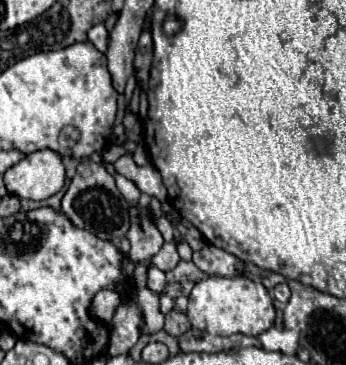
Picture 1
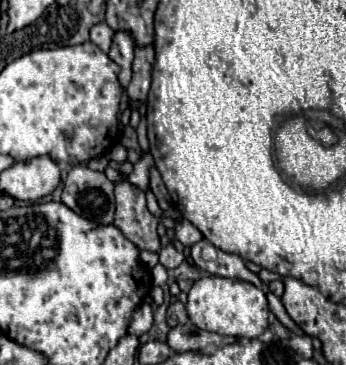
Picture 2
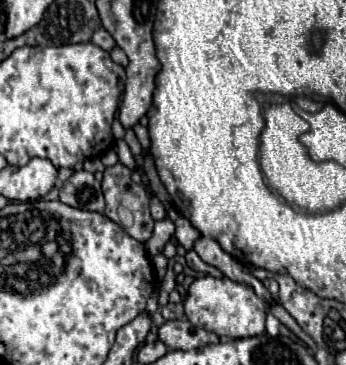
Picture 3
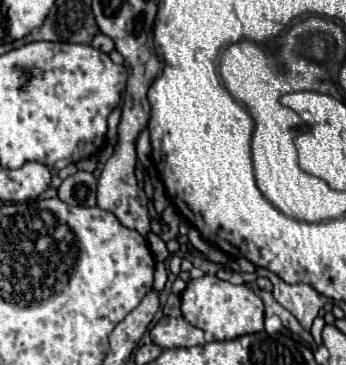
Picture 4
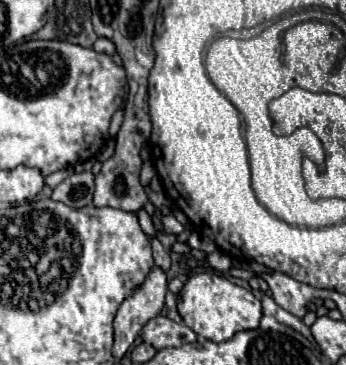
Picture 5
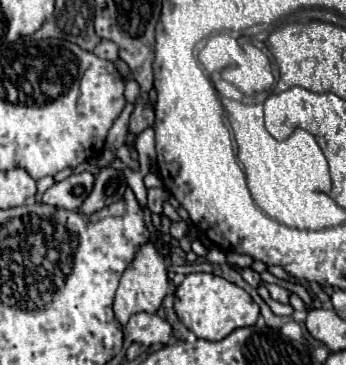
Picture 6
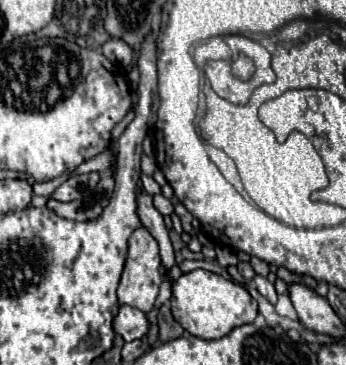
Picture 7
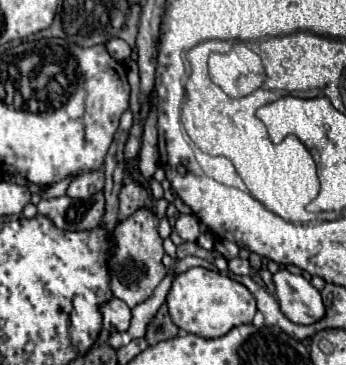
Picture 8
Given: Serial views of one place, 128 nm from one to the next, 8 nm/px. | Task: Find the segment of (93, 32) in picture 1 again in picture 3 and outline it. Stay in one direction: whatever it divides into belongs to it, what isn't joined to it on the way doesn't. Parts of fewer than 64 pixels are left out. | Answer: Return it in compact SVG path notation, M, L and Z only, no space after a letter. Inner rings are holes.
M100 28L100 30L96 30L94 32L94 38L92 38L92 42L96 44L96 46L100 46L100 48L104 48L106 52L110 52L114 46L116 46L116 42L114 42L114 38L104 30L104 28Z

